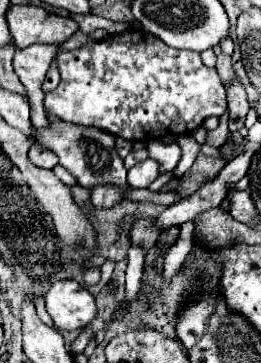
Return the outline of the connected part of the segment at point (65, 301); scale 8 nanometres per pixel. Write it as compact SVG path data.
M75 280L55 282L45 294L45 306L59 330L85 328L97 312L91 292Z

